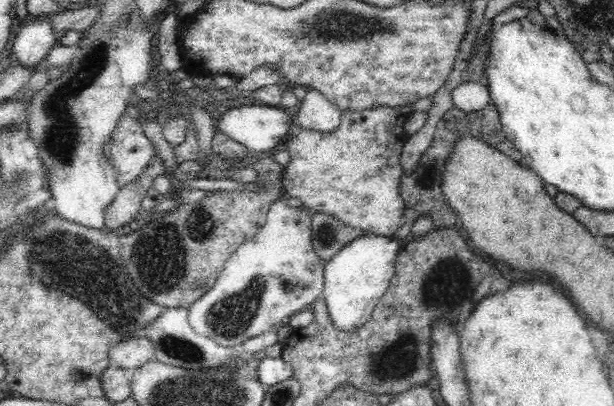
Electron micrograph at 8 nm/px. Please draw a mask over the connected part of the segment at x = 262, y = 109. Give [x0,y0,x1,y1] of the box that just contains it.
[214,105,292,154]

